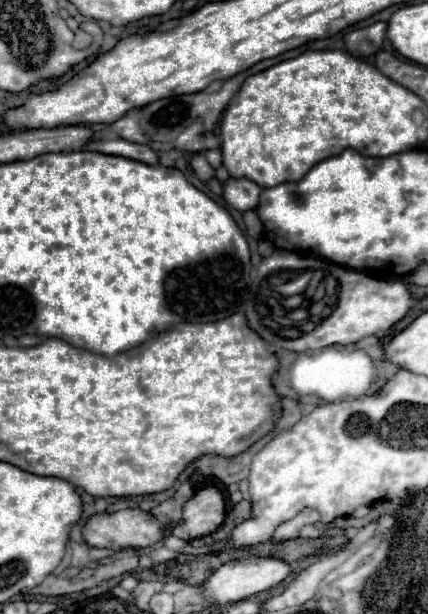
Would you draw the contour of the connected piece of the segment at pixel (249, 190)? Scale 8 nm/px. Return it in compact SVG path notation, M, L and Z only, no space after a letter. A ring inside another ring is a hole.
M229 178L229 182L223 184L223 190L225 190L227 204L241 210L241 212L255 210L259 204L261 188L247 178L237 178L237 180Z

